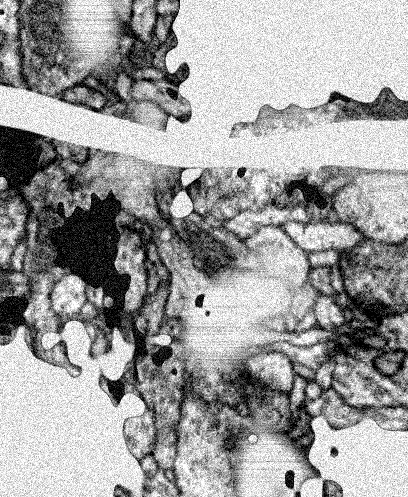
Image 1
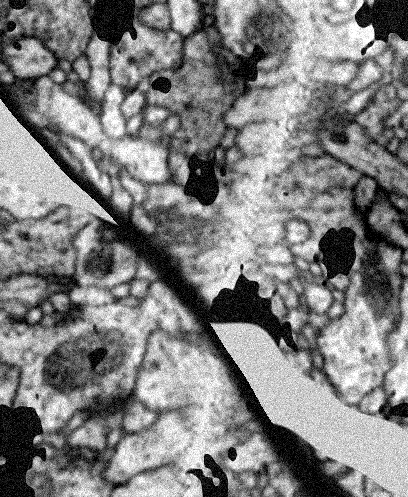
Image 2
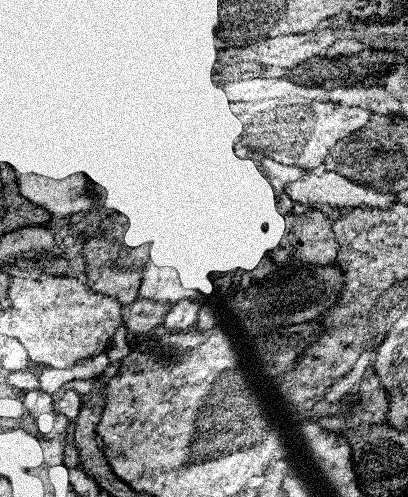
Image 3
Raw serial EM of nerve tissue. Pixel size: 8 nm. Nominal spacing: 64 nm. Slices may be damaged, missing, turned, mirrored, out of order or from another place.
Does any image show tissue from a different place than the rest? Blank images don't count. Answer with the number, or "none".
3

